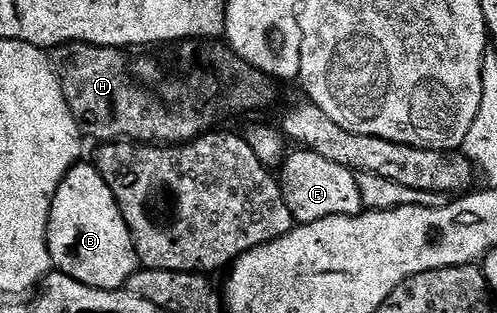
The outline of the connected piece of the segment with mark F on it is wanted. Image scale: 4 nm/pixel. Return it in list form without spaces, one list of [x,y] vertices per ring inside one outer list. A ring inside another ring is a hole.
[[[291,151],[280,165],[284,202],[288,202],[288,210],[292,210],[294,221],[298,224],[311,224],[320,222],[322,218],[359,216],[363,212],[360,186],[354,171],[340,166],[340,162],[328,162],[328,158],[315,152],[294,151]]]

